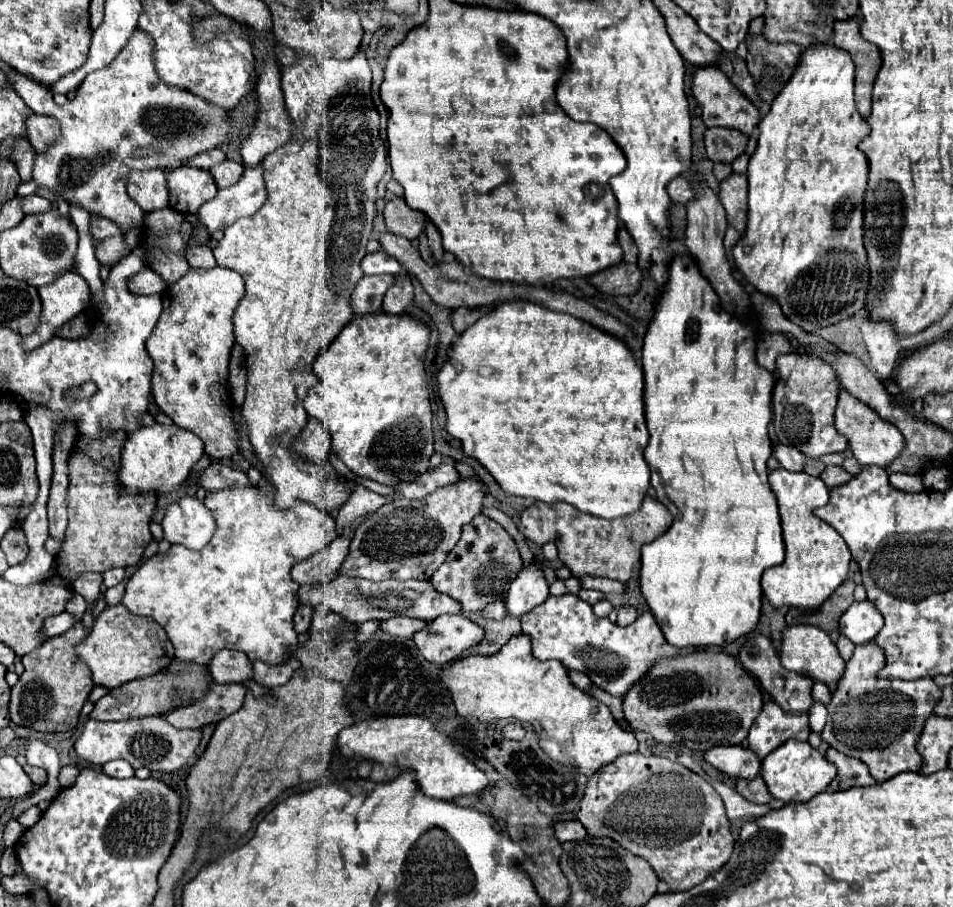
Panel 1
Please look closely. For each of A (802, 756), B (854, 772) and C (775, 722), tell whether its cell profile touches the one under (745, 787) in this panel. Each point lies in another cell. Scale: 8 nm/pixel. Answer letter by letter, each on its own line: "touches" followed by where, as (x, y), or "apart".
A: touches (766, 785)
B: apart
C: apart

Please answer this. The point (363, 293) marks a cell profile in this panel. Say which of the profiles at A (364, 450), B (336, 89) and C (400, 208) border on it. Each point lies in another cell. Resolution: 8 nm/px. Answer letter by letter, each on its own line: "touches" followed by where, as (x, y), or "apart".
A: touches (367, 314)
B: touches (352, 293)
C: apart

